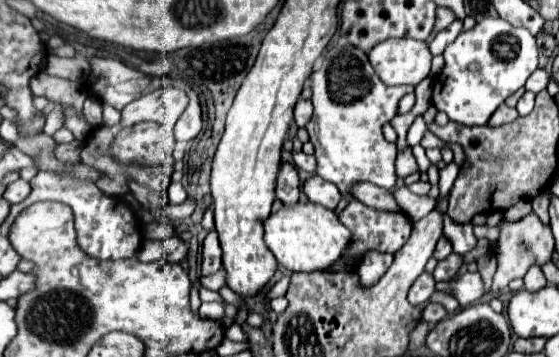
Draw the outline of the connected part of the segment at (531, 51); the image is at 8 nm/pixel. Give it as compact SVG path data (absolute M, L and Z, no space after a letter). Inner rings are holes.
M484 18L472 30L464 30L452 44L444 50L446 64L442 72L434 78L432 104L446 112L450 120L464 126L482 126L494 114L494 110L518 88L524 86L526 78L538 68L538 48L536 38L526 28L516 28L502 18Z

